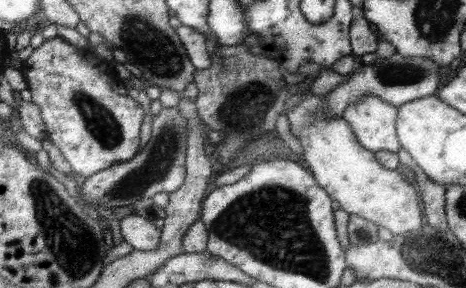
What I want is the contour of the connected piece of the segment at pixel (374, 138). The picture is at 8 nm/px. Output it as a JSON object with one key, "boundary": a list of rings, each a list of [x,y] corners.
{"boundary":[[[365,97],[347,107],[341,119],[351,125],[357,141],[367,151],[389,151],[397,155],[401,151],[397,137],[397,115],[397,107],[377,97]]]}

